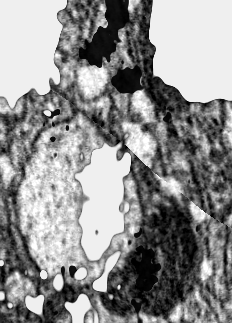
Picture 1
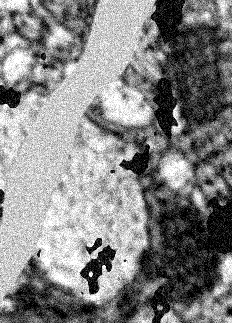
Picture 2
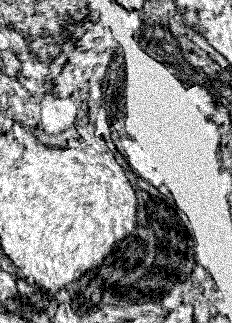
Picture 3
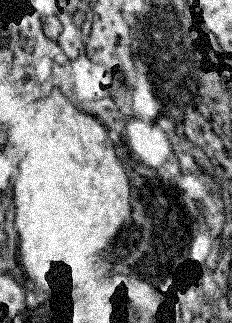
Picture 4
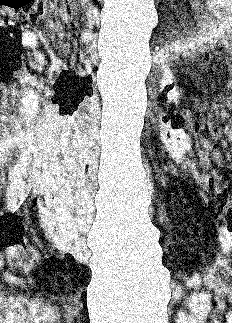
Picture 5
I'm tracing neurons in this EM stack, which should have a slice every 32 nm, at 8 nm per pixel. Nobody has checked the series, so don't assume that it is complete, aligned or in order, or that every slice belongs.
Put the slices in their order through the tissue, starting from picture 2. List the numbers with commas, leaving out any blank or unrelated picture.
2, 5, 4, 3, 1

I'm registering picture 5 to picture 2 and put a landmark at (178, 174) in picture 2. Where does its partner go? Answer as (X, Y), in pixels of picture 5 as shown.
(179, 146)

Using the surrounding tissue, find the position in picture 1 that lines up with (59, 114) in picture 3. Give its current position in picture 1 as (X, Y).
(94, 78)

